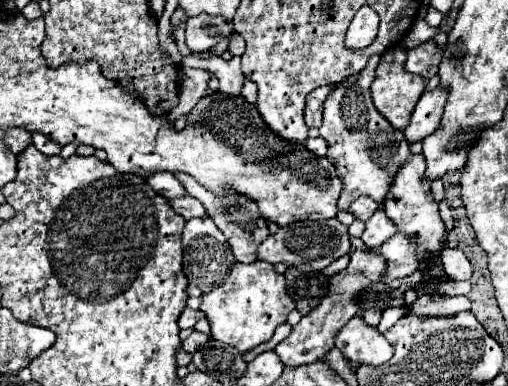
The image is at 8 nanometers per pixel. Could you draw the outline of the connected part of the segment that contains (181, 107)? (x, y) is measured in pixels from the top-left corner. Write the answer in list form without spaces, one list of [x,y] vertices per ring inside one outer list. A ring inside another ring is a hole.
[[[180,66],[180,104],[171,110],[171,122],[175,123],[182,114],[188,114],[188,110],[196,106],[196,102],[200,100],[200,96],[204,96],[208,88],[208,80],[210,80],[208,70]]]

